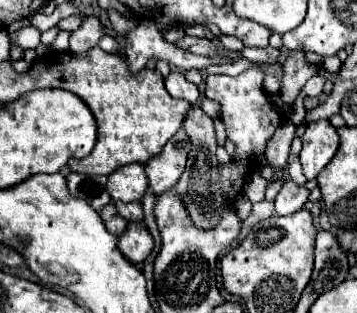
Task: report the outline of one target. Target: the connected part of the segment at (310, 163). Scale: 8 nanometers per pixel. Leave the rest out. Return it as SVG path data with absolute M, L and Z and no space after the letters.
M327 119L307 123L307 131L303 135L303 149L299 155L305 177L315 179L319 171L333 159L337 147L339 147L337 129Z

